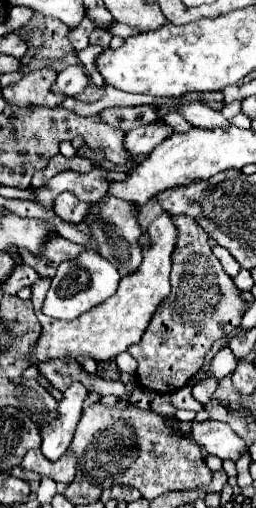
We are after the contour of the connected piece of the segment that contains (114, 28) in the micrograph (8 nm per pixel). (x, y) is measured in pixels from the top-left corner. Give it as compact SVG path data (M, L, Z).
M114 21L108 29L106 29L110 35L118 35L118 37L122 37L122 39L128 39L130 35L134 35L134 33L138 33L138 29L132 29L132 27L126 27L126 25L120 25L118 21Z

